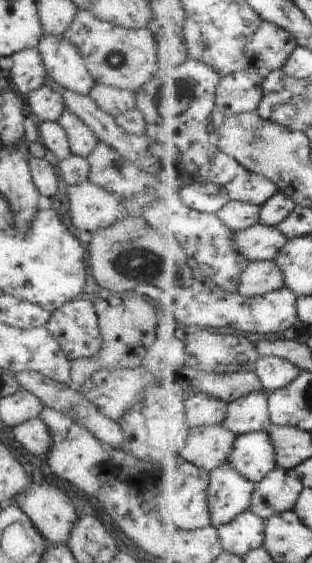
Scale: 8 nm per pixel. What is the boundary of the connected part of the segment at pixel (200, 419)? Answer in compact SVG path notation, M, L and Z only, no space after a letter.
M197 393L187 399L187 418L191 428L224 425L229 415L229 402Z

